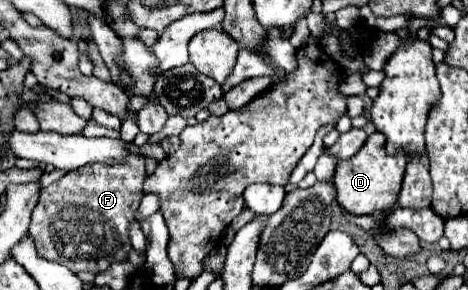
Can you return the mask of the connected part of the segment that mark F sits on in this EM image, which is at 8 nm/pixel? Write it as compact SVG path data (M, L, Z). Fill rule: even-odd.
M132 153L122 163L90 163L80 169L74 169L66 173L60 181L52 183L50 187L44 187L40 193L40 201L32 211L32 223L30 223L30 235L36 241L38 253L50 261L62 263L70 267L70 271L92 271L100 273L110 267L114 261L126 261L128 251L132 249L130 237L128 237L128 223L134 221L134 213L142 199L142 183L146 179L144 169L144 157L140 153Z

